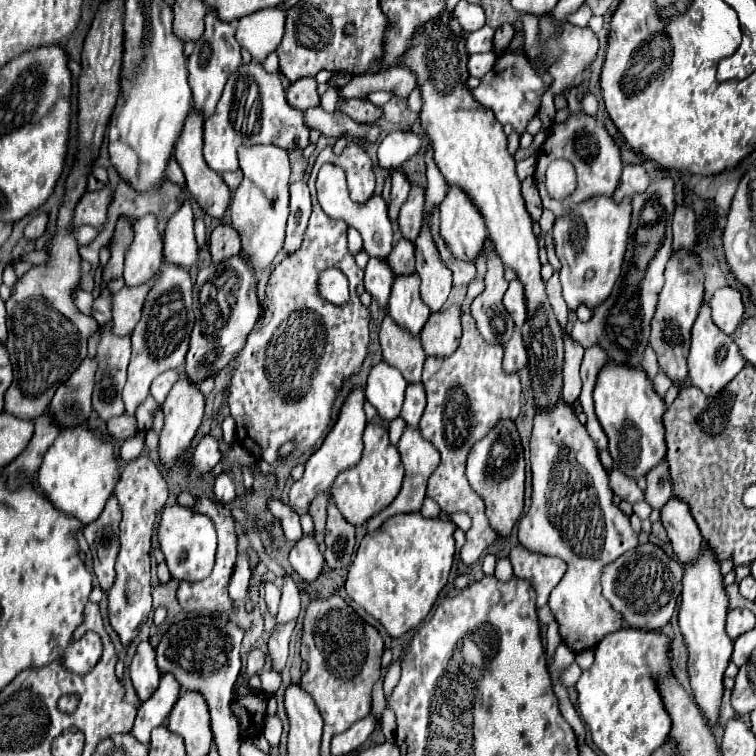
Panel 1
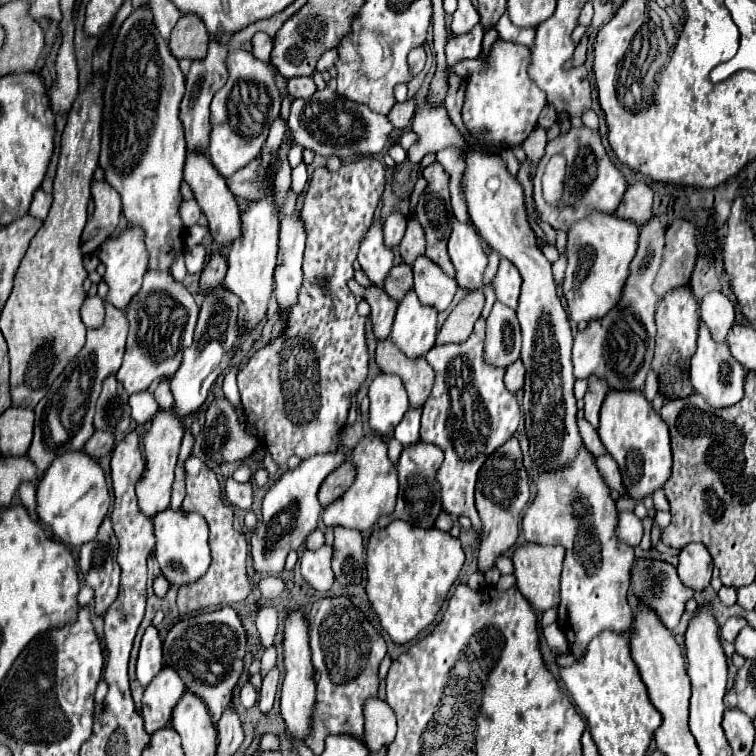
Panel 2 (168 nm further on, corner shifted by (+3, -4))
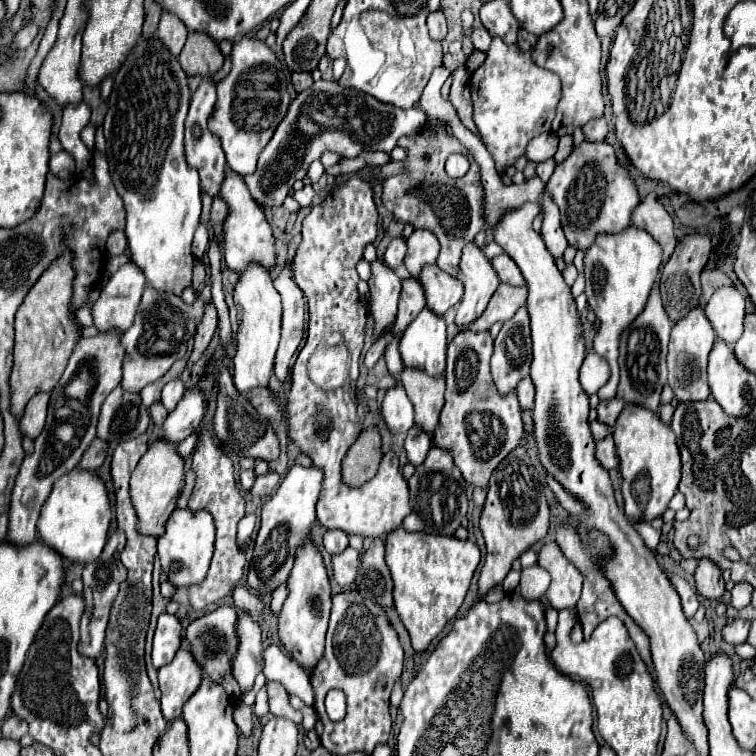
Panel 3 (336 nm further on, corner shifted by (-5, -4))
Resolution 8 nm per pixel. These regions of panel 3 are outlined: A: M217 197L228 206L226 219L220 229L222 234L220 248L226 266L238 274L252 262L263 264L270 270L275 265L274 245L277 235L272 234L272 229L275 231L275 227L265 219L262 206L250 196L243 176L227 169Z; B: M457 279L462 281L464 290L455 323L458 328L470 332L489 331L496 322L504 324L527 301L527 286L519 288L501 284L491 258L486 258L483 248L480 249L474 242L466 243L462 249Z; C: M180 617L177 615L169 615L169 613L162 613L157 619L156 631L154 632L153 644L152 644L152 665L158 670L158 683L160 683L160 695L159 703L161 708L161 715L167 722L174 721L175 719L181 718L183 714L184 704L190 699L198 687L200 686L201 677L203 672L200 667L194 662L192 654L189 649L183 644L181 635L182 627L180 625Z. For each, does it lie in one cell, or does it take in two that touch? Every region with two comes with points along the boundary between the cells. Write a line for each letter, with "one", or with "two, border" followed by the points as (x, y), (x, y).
A: one
B: two, border (500, 283), (495, 288), (481, 313), (463, 328)
C: two, border (182, 643), (173, 657), (158, 670)

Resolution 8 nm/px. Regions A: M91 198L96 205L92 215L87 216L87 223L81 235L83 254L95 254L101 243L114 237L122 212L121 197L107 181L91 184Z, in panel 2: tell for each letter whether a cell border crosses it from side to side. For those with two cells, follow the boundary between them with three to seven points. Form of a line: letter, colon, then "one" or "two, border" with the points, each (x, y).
A: one

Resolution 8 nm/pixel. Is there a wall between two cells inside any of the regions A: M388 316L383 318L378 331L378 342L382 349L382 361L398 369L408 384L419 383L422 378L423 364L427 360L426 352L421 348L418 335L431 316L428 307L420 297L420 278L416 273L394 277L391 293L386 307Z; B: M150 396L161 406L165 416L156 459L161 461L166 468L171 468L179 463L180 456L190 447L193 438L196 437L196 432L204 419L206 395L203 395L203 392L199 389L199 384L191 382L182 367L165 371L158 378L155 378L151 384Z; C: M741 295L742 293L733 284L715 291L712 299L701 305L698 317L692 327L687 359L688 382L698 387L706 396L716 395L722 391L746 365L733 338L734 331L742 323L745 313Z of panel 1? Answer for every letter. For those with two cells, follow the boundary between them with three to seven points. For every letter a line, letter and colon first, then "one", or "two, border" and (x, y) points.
A: two, border (388, 316), (403, 327), (417, 337)
B: two, border (183, 371), (171, 388), (160, 405)
C: two, border (708, 302), (707, 305), (710, 308), (714, 324), (726, 334), (732, 336)

